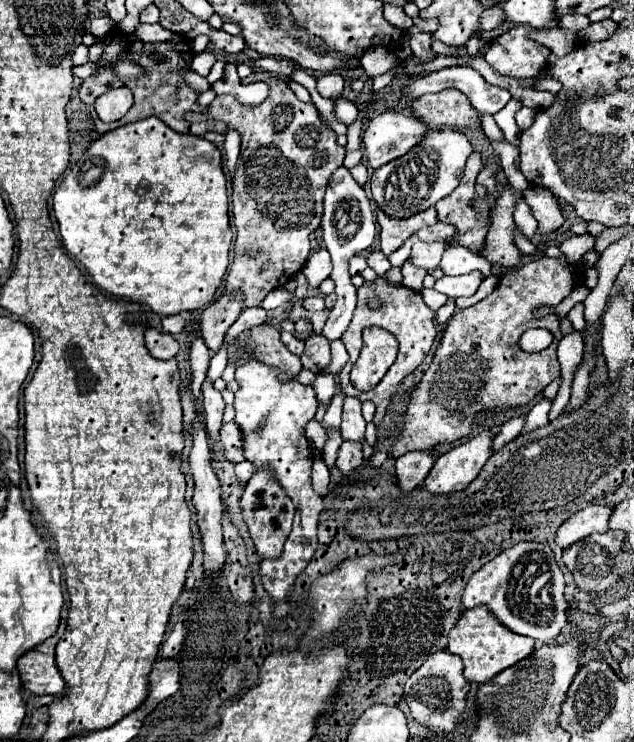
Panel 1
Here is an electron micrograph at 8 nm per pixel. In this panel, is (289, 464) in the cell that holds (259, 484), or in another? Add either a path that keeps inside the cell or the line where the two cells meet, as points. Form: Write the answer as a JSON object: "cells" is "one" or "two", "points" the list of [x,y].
{"cells":"two","points":[[255,471],[268,468],[268,471],[275,475],[276,481],[279,481],[287,496],[293,501],[295,515],[292,528]]}

